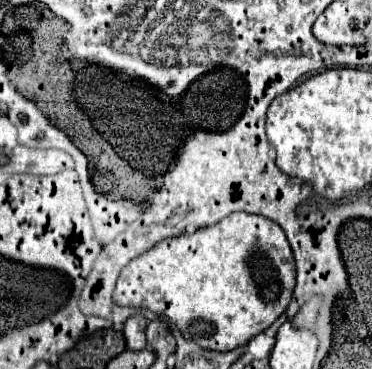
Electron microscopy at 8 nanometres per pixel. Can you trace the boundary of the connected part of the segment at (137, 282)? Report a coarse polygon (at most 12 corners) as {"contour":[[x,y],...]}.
{"contour":[[230,213],[132,259],[114,301],[232,351],[286,311],[284,231]]}

